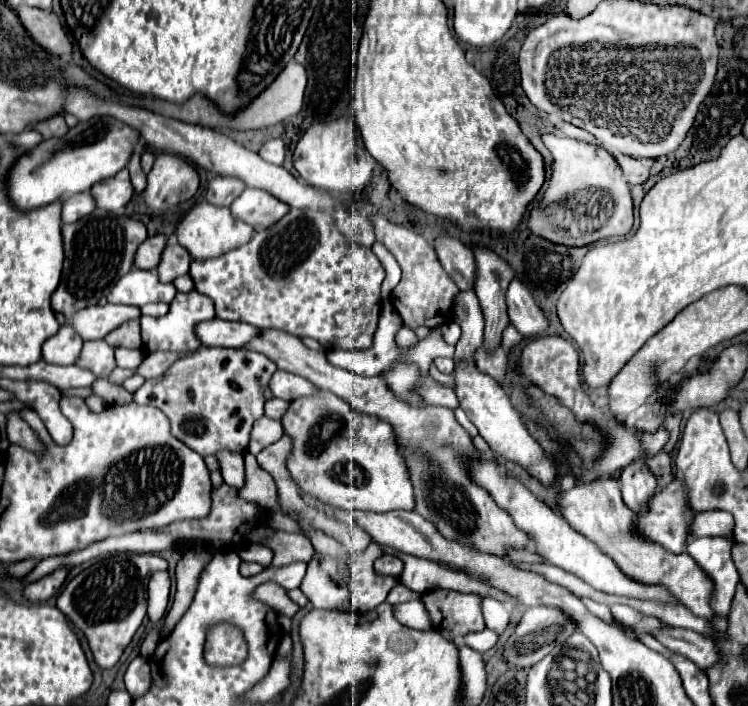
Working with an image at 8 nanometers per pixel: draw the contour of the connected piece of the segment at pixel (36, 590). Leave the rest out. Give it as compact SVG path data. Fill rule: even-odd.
M58 568L58 570L54 570L52 574L36 580L36 582L30 582L30 584L24 588L24 596L30 598L32 602L48 600L50 596L54 596L54 594L60 590L60 586L62 586L62 582L66 580L66 576L68 576L68 570L66 570L66 568Z

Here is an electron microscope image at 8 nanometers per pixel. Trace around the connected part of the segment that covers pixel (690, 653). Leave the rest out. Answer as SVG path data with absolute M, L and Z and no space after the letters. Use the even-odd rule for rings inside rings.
M666 628L662 632L654 634L656 640L660 640L666 648L670 648L676 654L686 656L702 670L712 668L712 664L722 662L722 654L714 640L704 638L702 634L686 628Z

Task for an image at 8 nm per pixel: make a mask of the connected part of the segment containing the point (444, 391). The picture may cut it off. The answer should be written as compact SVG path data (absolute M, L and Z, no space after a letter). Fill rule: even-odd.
M426 380L424 386L418 390L418 394L424 398L426 404L434 404L434 406L446 406L450 410L458 408L458 398L454 394L454 390L436 384L434 380Z

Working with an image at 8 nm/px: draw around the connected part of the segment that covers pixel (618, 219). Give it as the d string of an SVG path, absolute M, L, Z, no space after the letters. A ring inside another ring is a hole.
M546 134L542 140L554 156L554 166L542 210L532 210L530 230L550 242L566 246L586 246L604 238L628 234L634 222L632 198L628 184L622 180L622 170L612 156L602 148L564 136Z

